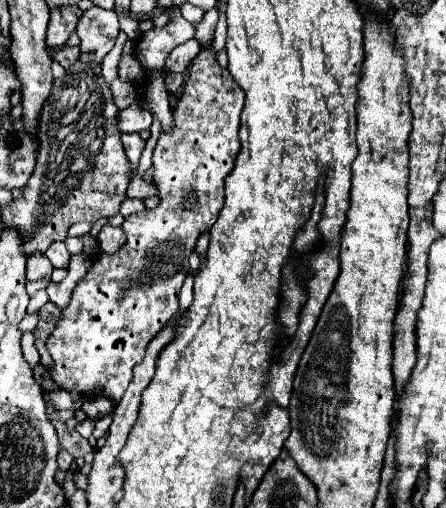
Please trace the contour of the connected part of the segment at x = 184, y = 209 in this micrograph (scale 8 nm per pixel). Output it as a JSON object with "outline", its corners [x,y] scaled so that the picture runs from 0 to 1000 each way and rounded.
{"outline":[[[451,100],[433,116],[433,128],[410,163],[401,203],[388,215],[392,254],[388,262],[361,262],[343,301],[343,360],[357,368],[357,407],[280,427],[271,443],[285,467],[280,486],[271,486],[262,502],[222,498],[204,514],[204,530],[168,561],[159,596],[137,612],[137,628],[105,667],[105,687],[119,703],[110,738],[132,758],[132,766],[182,774],[191,785],[240,781],[262,793],[280,774],[289,746],[298,746],[294,726],[316,715],[334,671],[397,616],[401,569],[424,537],[424,498],[433,494],[446,459],[473,451],[500,407],[500,360],[504,348],[522,337],[527,309],[536,301],[531,258],[545,203],[549,183],[540,179],[540,171],[531,171],[513,140],[491,132],[482,100]]]}

